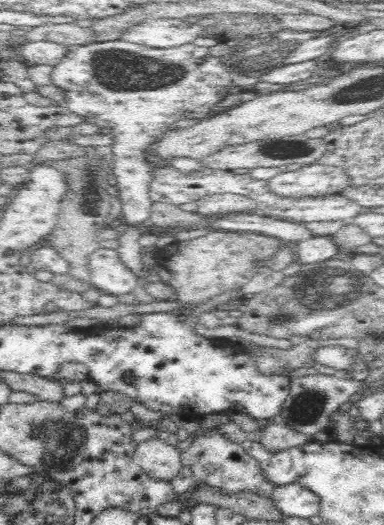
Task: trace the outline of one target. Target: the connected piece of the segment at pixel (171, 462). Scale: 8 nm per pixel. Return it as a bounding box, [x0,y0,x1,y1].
[133,437,183,483]

